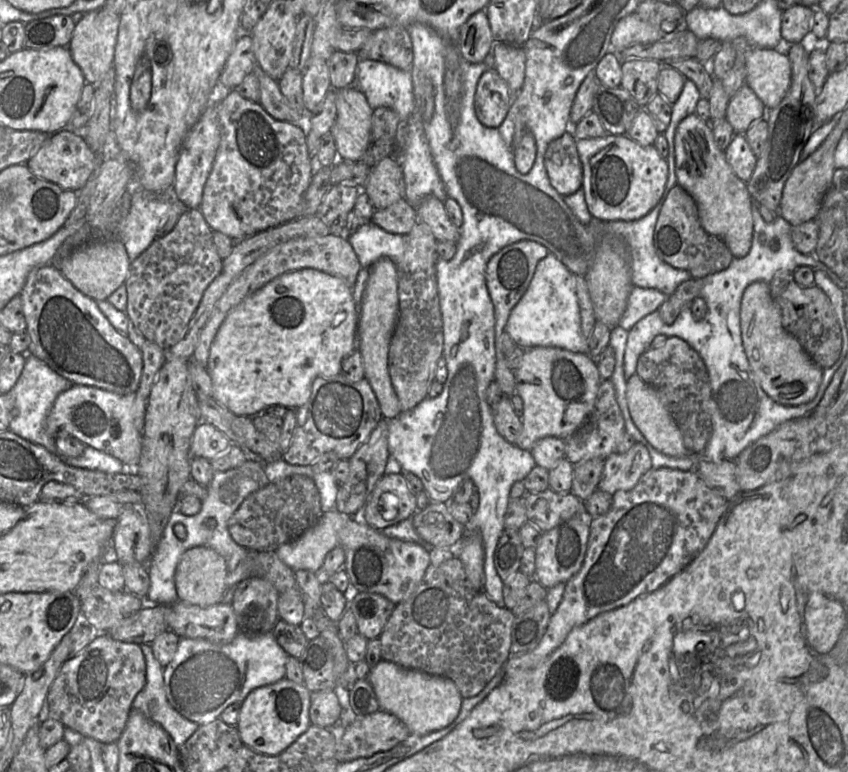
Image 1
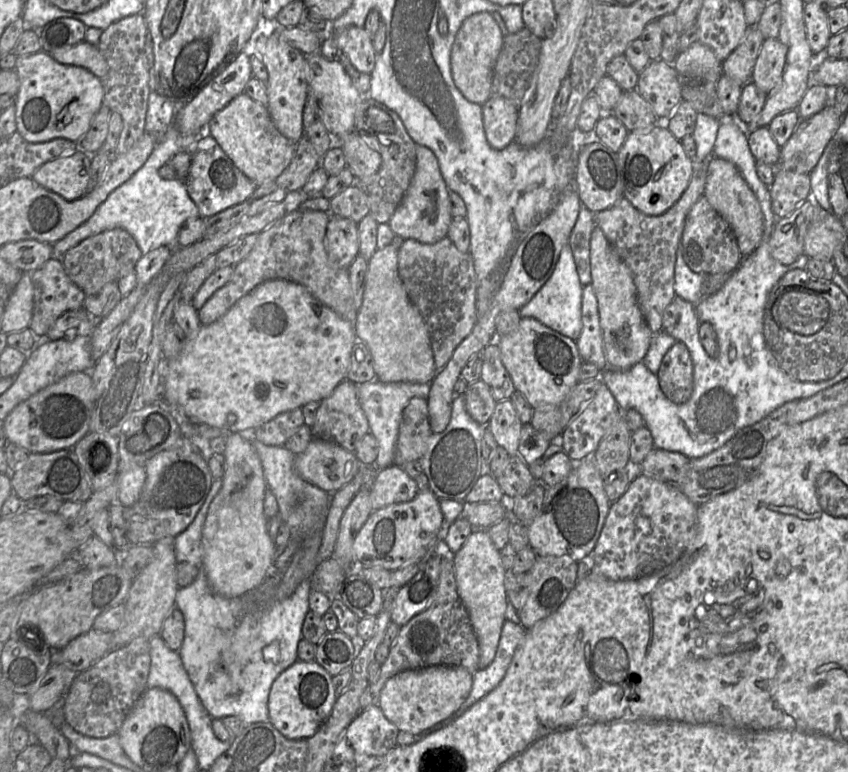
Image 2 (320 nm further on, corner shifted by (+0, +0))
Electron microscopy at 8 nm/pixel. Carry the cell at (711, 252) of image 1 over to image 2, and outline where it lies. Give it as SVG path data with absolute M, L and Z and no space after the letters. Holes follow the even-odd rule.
M703 196L692 206L685 219L678 250L687 266L702 275L731 274L745 258L728 222Z

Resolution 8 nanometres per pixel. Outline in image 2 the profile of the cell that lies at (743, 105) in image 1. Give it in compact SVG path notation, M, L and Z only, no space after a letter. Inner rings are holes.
M778 38L765 39L753 67L751 82L770 94L780 84L788 48Z

